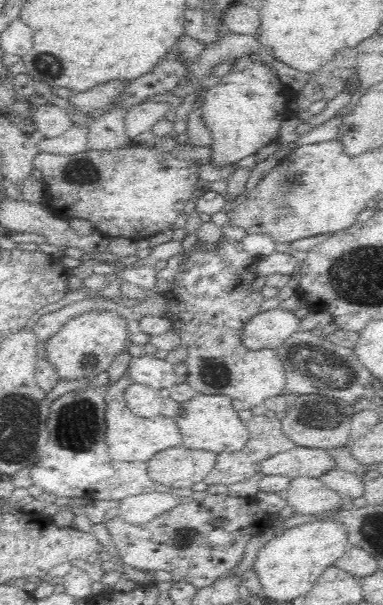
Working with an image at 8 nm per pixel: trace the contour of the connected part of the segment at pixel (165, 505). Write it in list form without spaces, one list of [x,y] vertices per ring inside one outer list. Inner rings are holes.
[[[154,491],[131,495],[119,501],[119,516],[130,524],[140,525],[156,519],[158,515],[174,509],[180,503],[180,498],[172,492]]]

